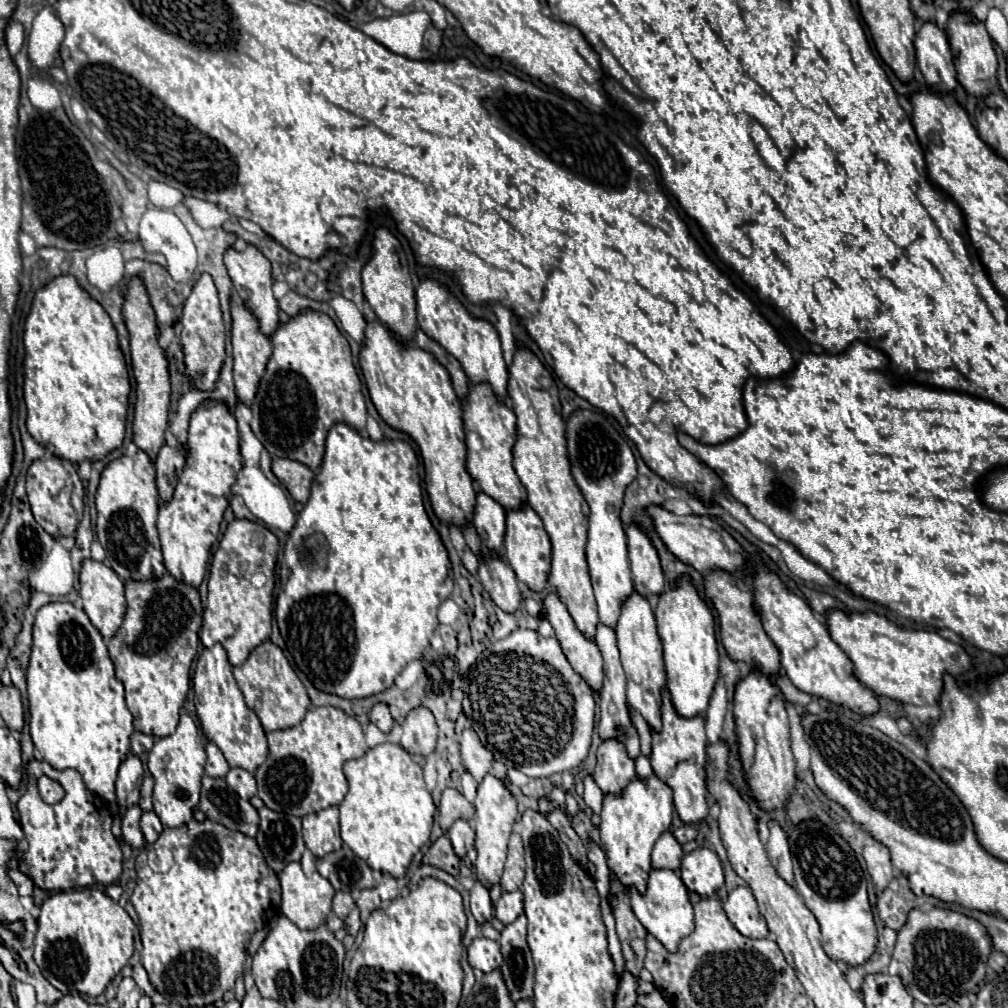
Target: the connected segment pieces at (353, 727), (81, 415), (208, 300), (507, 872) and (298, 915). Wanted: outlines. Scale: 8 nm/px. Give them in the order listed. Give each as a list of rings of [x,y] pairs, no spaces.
[[[334,706],[308,708],[298,726],[292,726],[290,730],[268,732],[268,744],[274,764],[264,762],[254,772],[258,796],[268,808],[300,818],[334,804],[338,806],[348,792],[348,782],[342,774],[344,762],[360,758],[368,750],[358,720]]]
[[[60,274],[56,278],[52,278],[48,284],[44,284],[42,288],[36,290],[34,300],[32,300],[32,308],[30,314],[26,318],[24,324],[24,402],[26,402],[26,410],[28,410],[28,418],[26,418],[26,428],[28,432],[34,436],[34,440],[38,444],[52,444],[54,452],[60,458],[66,458],[70,462],[82,462],[84,458],[88,460],[100,460],[104,458],[110,450],[122,446],[124,440],[124,420],[126,420],[126,410],[128,410],[128,394],[130,394],[130,380],[128,380],[128,372],[126,372],[126,364],[124,364],[124,356],[118,348],[118,340],[116,340],[116,330],[112,328],[110,316],[104,312],[104,308],[80,286],[80,282],[72,276],[72,274]]]
[[[200,274],[198,280],[192,286],[190,296],[184,302],[184,312],[182,312],[182,346],[184,346],[184,362],[186,362],[186,374],[190,376],[192,384],[202,390],[212,390],[220,364],[224,360],[224,324],[222,324],[222,312],[220,312],[220,302],[216,294],[216,286],[208,274]]]
[[[514,832],[510,836],[510,844],[508,844],[508,860],[504,866],[504,874],[500,878],[500,886],[502,890],[518,890],[524,882],[524,848],[522,848],[522,838],[518,832]]]
[[[288,862],[278,878],[282,884],[280,910],[286,918],[290,918],[298,928],[316,928],[322,922],[326,922],[328,914],[332,912],[332,896],[334,896],[334,888],[332,884],[328,884],[328,880],[324,880],[318,872],[312,872],[310,876],[306,876],[302,872],[300,862]]]

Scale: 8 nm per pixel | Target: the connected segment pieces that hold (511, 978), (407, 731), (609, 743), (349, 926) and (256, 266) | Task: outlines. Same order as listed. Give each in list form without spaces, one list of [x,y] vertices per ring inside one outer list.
[[[518,916],[512,924],[502,930],[500,948],[504,956],[502,972],[504,980],[508,980],[508,988],[512,992],[512,1000],[518,1002],[522,998],[532,998],[534,988],[534,962],[526,942],[526,916]]]
[[[418,706],[408,712],[402,722],[402,740],[400,744],[412,756],[430,756],[436,748],[438,726],[432,712],[426,706]]]
[[[608,738],[598,746],[598,764],[594,770],[594,780],[602,792],[620,792],[628,780],[636,776],[634,760],[628,756],[626,746]]]
[[[354,908],[354,910],[344,918],[344,928],[346,928],[348,934],[356,936],[358,930],[360,930],[360,926],[362,926],[362,924],[360,924],[360,910]]]
[[[246,244],[242,252],[238,252],[234,246],[230,246],[224,254],[224,264],[228,268],[228,274],[234,282],[234,288],[238,296],[252,308],[252,314],[260,320],[260,330],[270,336],[278,326],[278,300],[272,294],[272,276],[270,276],[270,260],[252,244]]]

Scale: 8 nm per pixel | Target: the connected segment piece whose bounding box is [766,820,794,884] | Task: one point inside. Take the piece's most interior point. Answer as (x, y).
(777, 846)

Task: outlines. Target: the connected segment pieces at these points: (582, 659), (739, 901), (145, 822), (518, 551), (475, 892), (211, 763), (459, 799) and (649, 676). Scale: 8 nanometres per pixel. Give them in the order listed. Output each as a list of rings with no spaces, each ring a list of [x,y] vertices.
[[[548,590],[546,598],[544,598],[544,612],[548,622],[552,624],[556,638],[568,658],[568,662],[572,664],[572,668],[584,676],[584,680],[588,680],[588,684],[592,686],[594,692],[600,690],[602,684],[602,654],[596,646],[594,640],[586,638],[578,628],[576,622],[572,620],[566,604],[560,600],[558,592]]]
[[[748,886],[736,888],[728,894],[728,900],[724,902],[724,912],[742,936],[748,936],[748,938],[766,938],[768,936],[766,920],[758,912],[756,900]]]
[[[142,812],[142,818],[140,818],[140,828],[142,828],[142,834],[148,842],[154,842],[156,836],[162,832],[162,822],[158,820],[156,812]]]
[[[522,504],[516,510],[506,512],[506,534],[504,534],[504,556],[506,562],[516,572],[518,580],[524,582],[532,590],[544,590],[548,584],[550,572],[550,538],[544,530],[540,516],[528,506]]]
[[[476,880],[474,888],[470,890],[470,912],[474,914],[476,922],[484,922],[492,918],[492,900],[488,888],[480,880]]]
[[[208,742],[206,746],[206,754],[208,754],[208,764],[206,764],[206,774],[208,776],[216,776],[216,778],[224,778],[226,772],[230,770],[224,754],[220,752],[220,748],[214,742]]]
[[[446,788],[442,792],[442,800],[438,806],[438,824],[446,832],[458,818],[470,820],[474,816],[474,806],[456,790]]]
[[[636,590],[622,602],[622,612],[616,624],[616,636],[620,660],[628,678],[628,704],[646,718],[650,728],[660,728],[660,690],[666,684],[662,642],[656,630],[656,620],[650,602]]]

